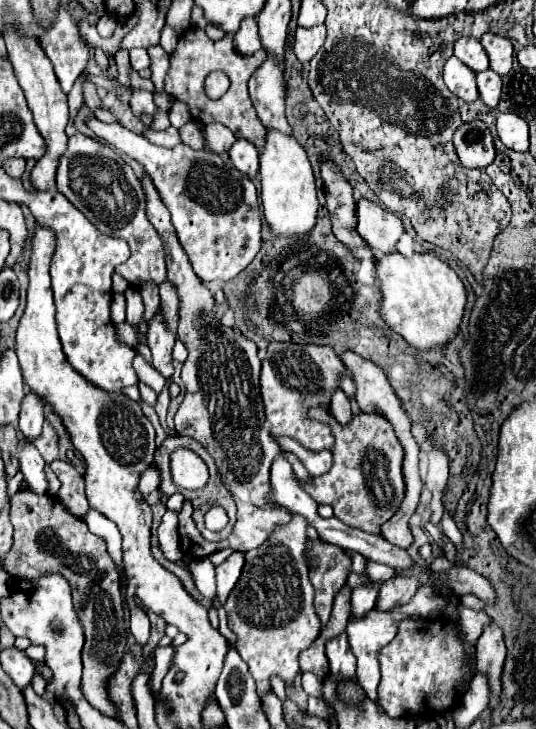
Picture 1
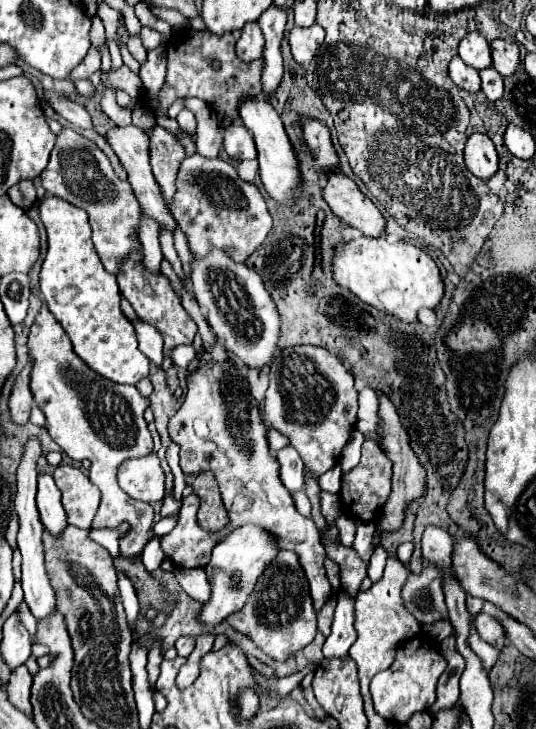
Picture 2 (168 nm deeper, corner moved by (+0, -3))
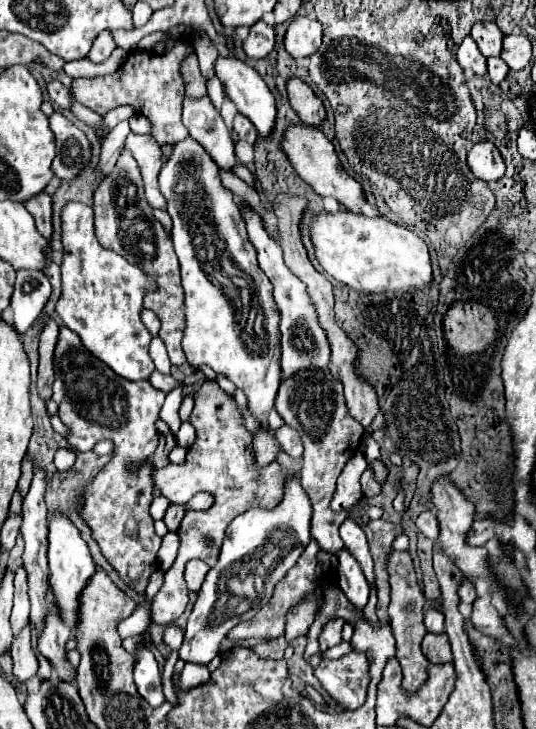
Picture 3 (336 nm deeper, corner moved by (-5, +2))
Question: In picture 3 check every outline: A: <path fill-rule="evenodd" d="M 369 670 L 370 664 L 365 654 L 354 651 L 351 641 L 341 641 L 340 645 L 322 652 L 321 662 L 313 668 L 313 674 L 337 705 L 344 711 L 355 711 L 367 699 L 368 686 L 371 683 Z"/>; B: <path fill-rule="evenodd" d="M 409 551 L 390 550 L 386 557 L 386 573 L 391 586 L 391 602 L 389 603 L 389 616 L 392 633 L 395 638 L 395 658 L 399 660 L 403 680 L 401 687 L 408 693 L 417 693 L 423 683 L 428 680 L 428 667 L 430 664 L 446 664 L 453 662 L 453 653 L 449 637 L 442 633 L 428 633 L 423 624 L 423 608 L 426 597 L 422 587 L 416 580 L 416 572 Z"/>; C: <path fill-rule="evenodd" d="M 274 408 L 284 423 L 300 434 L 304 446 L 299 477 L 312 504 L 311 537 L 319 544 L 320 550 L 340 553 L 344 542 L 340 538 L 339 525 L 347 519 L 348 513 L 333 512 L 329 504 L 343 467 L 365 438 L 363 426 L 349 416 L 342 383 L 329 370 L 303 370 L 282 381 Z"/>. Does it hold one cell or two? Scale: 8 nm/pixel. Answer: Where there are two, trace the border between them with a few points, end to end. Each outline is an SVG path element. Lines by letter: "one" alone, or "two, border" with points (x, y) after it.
A: two, border (353, 651), (336, 658), (322, 658)
B: two, border (428, 633), (420, 641), (420, 651), (430, 663)
C: one

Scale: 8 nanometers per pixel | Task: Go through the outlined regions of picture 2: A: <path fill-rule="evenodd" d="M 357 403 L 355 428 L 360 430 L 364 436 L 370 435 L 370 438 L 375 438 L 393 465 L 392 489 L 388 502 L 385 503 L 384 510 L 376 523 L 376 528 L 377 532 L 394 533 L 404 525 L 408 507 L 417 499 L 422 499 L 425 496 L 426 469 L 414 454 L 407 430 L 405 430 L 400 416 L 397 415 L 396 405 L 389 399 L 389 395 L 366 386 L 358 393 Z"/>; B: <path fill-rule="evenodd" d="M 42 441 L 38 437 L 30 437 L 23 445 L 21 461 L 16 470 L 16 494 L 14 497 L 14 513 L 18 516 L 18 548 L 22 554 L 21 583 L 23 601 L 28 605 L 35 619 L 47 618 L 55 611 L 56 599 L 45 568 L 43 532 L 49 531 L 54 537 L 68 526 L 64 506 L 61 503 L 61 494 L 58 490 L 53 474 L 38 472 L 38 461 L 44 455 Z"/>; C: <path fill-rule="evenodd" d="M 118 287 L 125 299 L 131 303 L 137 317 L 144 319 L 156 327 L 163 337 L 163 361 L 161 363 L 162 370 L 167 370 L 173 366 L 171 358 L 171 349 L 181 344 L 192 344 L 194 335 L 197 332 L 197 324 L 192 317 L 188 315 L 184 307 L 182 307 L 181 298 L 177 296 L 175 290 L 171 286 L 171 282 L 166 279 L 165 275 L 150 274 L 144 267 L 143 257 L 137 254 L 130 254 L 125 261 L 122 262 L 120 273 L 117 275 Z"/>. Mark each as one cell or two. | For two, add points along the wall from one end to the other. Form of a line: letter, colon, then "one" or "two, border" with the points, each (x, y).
A: two, border (375, 391), (378, 419), (376, 422), (376, 438)
B: two, border (39, 474), (36, 477), (35, 502), (40, 524), (45, 529)
C: one

